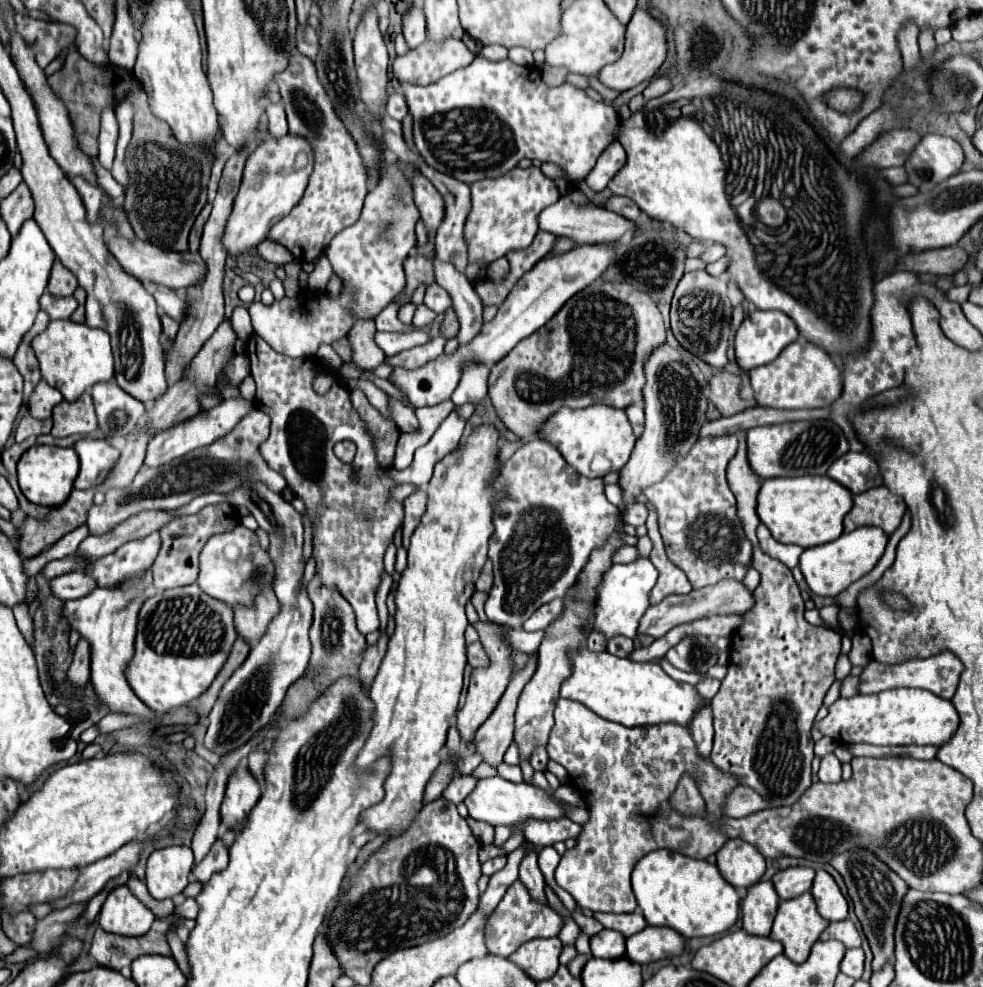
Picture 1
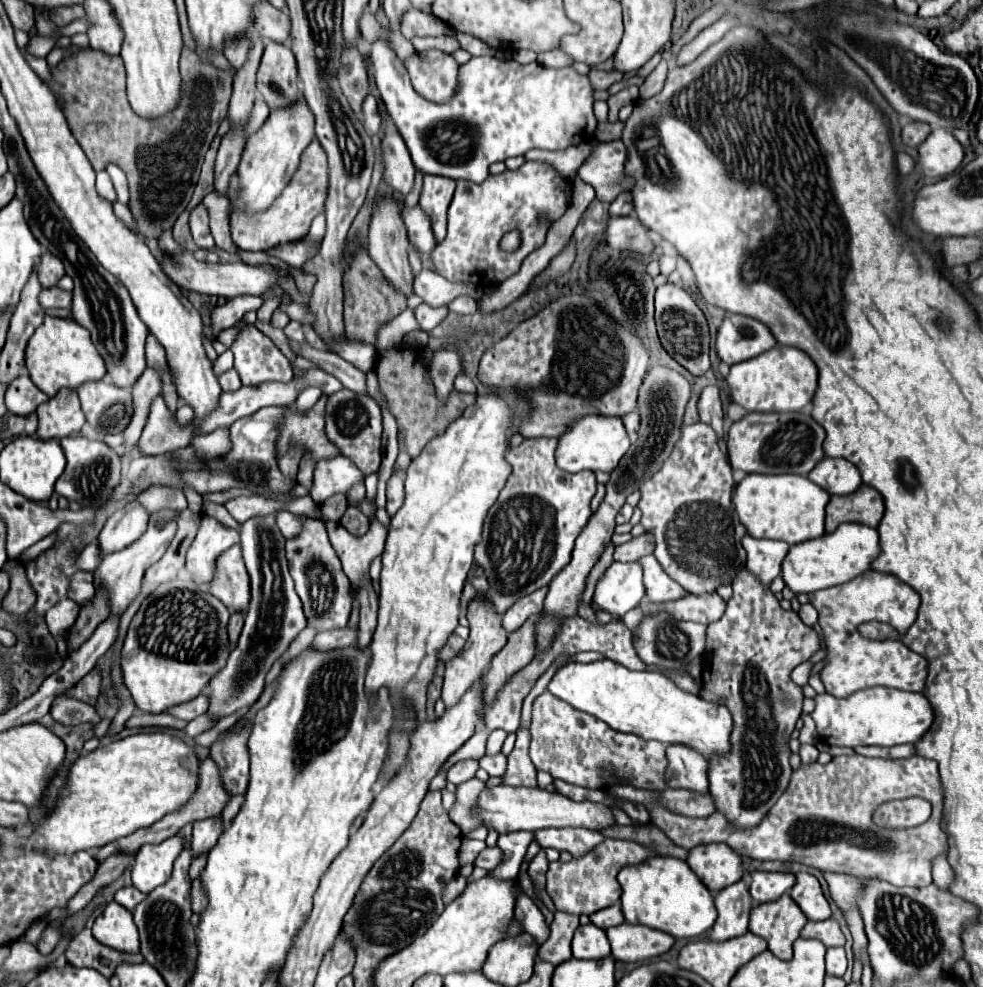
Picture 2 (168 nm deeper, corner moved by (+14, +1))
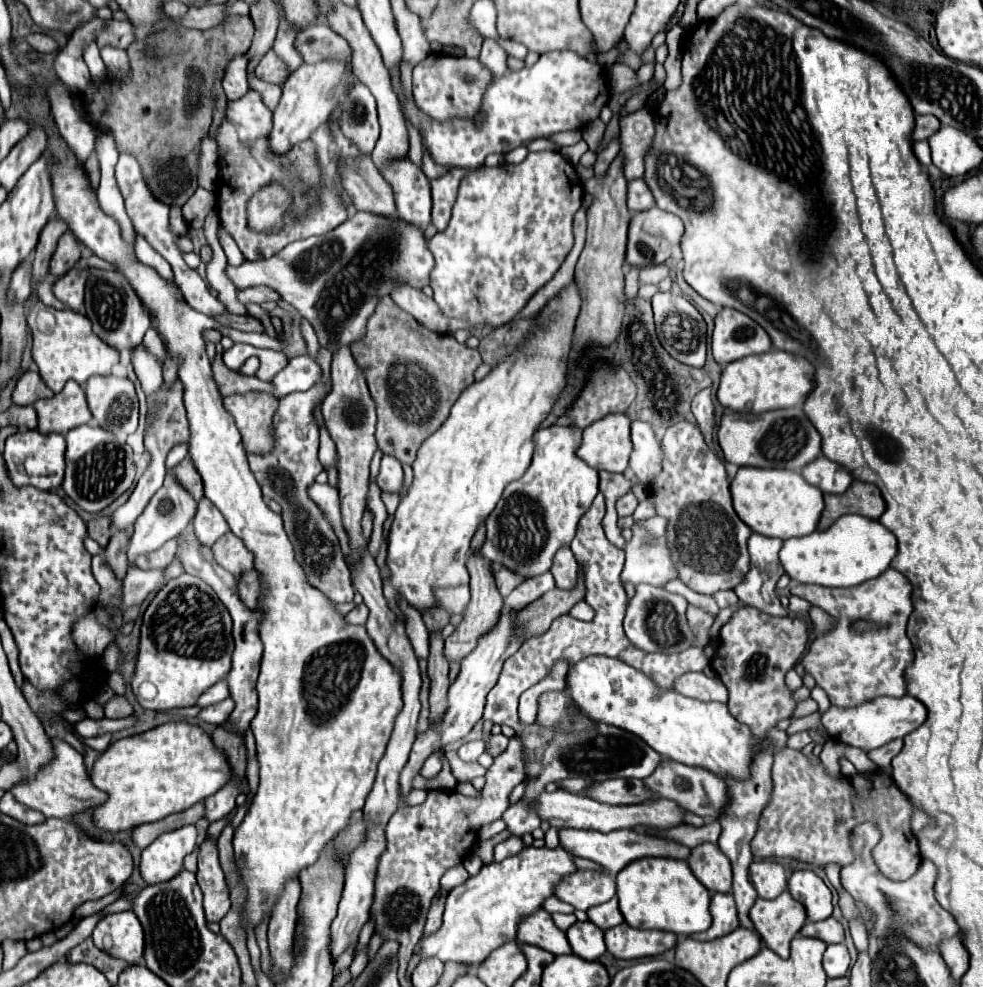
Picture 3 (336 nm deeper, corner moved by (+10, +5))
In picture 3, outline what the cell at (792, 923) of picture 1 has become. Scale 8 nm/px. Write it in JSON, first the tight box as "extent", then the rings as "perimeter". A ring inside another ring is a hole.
{"extent":[749,891,807,957],"perimeter":[[[787,891],[771,901],[757,899],[749,911],[749,917],[759,931],[763,943],[779,957],[789,957],[791,939],[807,921],[805,907],[791,899]]]}

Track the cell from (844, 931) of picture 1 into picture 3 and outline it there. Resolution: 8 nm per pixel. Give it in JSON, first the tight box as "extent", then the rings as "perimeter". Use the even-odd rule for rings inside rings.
{"extent":[801,917,843,943],"perimeter":[[[835,917],[823,919],[823,921],[807,921],[801,927],[801,935],[805,937],[817,937],[825,943],[843,943],[843,927]]]}

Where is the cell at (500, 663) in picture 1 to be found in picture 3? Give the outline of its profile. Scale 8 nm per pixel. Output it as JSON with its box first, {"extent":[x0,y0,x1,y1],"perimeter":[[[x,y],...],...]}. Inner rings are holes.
{"extent":[445,551,503,661],"perimeter":[[[471,551],[469,553],[469,563],[467,563],[467,571],[469,571],[469,589],[471,589],[471,601],[469,605],[465,607],[463,611],[463,621],[455,627],[453,635],[449,635],[445,639],[445,657],[449,661],[461,661],[475,645],[477,645],[477,639],[487,633],[499,619],[501,615],[501,609],[503,609],[503,597],[501,593],[497,591],[497,585],[495,585],[495,579],[493,579],[493,573],[491,573],[491,563],[481,557],[481,553],[477,551]]]}

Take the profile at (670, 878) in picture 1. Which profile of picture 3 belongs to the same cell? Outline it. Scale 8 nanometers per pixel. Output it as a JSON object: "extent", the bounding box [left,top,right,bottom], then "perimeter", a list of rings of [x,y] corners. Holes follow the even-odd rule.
{"extent":[617,857,711,935],"perimeter":[[[647,857],[629,863],[617,875],[617,899],[621,915],[635,929],[661,929],[689,935],[711,927],[711,895],[701,887],[685,861]]]}

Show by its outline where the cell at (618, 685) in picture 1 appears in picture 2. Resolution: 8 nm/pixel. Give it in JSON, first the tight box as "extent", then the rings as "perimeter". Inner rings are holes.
{"extent":[549,659,731,757],"perimeter":[[[611,659],[595,661],[595,663],[567,663],[563,665],[555,677],[549,683],[549,693],[555,697],[567,701],[579,711],[585,711],[601,721],[605,721],[611,729],[621,731],[621,733],[633,733],[643,739],[655,739],[665,745],[669,743],[683,743],[699,751],[701,755],[709,757],[713,753],[727,753],[729,751],[729,735],[731,735],[731,713],[723,705],[709,703],[701,699],[699,695],[691,695],[681,691],[669,677],[657,671],[631,671],[623,665],[617,665]]]}

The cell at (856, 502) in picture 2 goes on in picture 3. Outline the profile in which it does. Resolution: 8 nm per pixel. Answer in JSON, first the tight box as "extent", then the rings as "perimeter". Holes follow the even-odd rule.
{"extent":[817,481,885,531],"perimeter":[[[853,481],[849,491],[841,495],[825,495],[825,509],[821,513],[817,529],[825,531],[833,521],[837,521],[841,515],[857,513],[869,519],[879,519],[885,511],[885,499],[881,497],[881,491],[875,485]]]}

